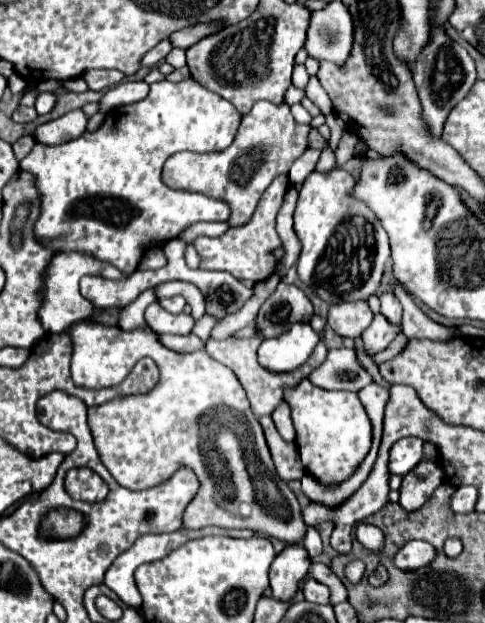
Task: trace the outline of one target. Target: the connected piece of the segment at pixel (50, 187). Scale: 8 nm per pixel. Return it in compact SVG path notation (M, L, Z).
M194 78L176 84L162 80L150 86L148 98L110 110L96 132L84 132L80 138L56 146L38 142L20 162L22 170L36 174L36 186L42 194L42 214L34 224L36 236L56 252L88 252L100 260L112 262L122 274L132 274L146 252L146 244L178 238L186 226L200 220L226 222L230 208L224 202L198 192L168 188L162 184L162 166L174 152L224 150L234 140L240 120L240 112L228 100L204 90Z

